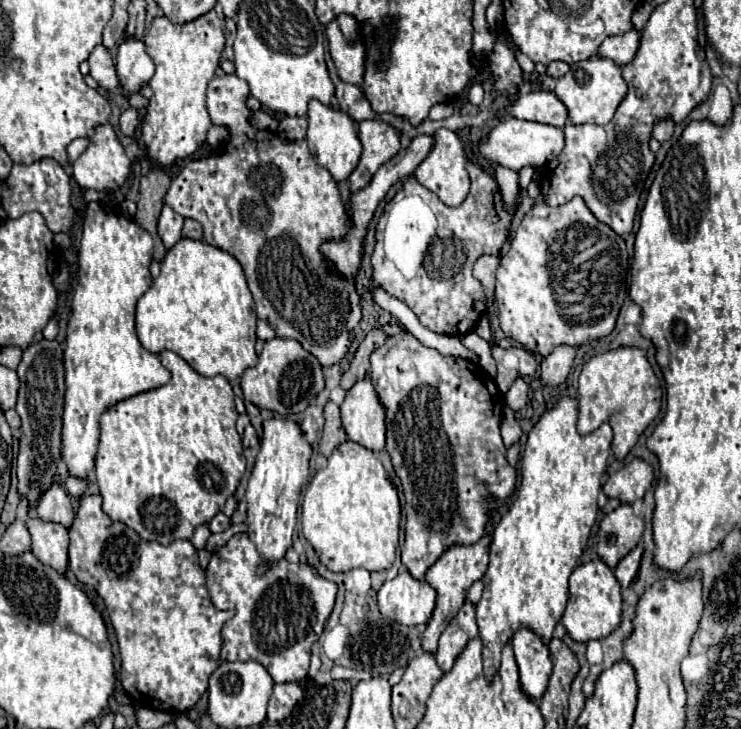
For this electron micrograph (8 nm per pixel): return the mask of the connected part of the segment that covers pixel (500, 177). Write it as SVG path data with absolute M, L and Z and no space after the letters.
M495 166L495 176L497 176L497 182L501 186L501 192L503 192L503 198L507 202L509 208L515 208L515 198L517 198L517 178L519 174L515 170L509 170L505 166Z

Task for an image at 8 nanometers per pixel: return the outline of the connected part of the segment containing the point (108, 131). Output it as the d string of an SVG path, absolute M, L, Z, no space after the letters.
M99 124L89 140L87 150L79 156L79 160L73 164L73 178L81 188L95 188L95 190L117 190L125 184L129 176L129 158L123 152L123 146L113 130L111 124Z

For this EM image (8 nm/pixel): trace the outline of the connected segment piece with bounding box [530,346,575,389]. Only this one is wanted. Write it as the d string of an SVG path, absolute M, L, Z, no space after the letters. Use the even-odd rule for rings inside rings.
M557 346L549 356L543 358L541 362L540 379L534 380L530 387L540 386L557 386L561 382L565 382L571 366L575 360L575 348L573 346Z

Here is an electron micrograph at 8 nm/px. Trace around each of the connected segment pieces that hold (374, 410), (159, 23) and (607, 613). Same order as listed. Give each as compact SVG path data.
M369 376L359 380L341 404L341 420L347 438L379 452L385 448L385 408Z
M215 10L185 24L173 24L167 16L157 16L143 42L155 64L155 74L149 80L153 98L141 124L141 140L153 160L161 166L171 166L175 160L193 154L211 128L211 118L205 108L205 88L215 76L225 46L223 20Z
M601 560L585 562L577 566L569 578L569 600L567 608L563 612L563 626L569 632L569 636L577 642L589 642L609 636L611 630L615 630L621 622L621 584L615 580L613 570L603 564Z

